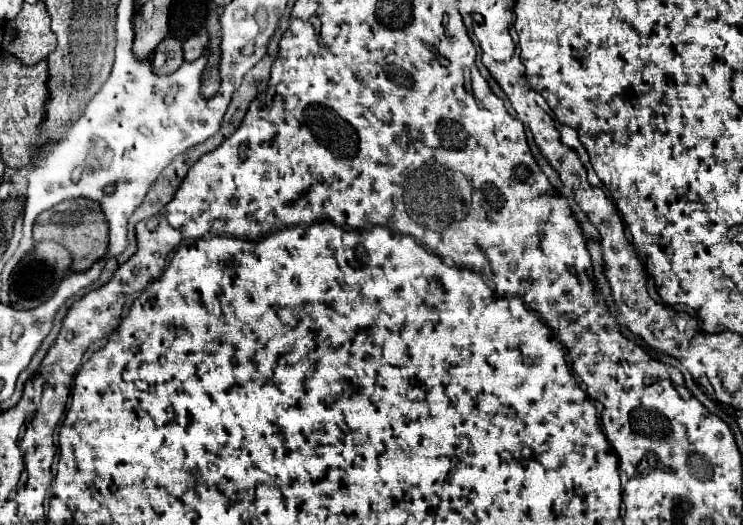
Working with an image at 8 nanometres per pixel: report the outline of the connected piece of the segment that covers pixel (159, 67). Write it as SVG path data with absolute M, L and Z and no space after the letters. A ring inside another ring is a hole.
M166 37L162 41L162 45L156 47L150 63L156 75L168 75L174 73L180 65L182 65L184 57L182 57L182 43L174 37Z

